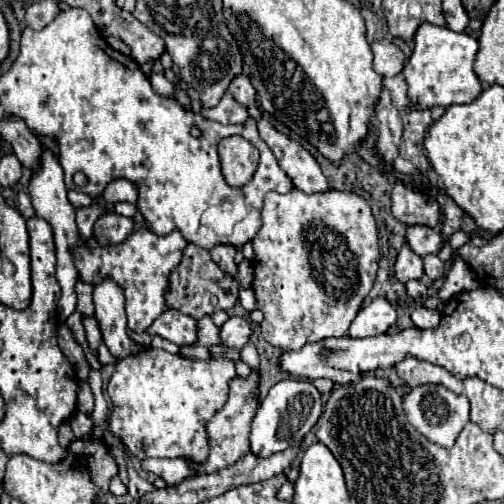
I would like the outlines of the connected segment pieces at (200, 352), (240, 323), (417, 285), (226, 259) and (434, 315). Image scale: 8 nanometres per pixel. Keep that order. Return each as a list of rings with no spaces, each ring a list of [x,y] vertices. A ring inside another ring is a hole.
[[[191,345],[181,347],[181,355],[189,359],[211,359],[211,353],[205,347],[191,347]]]
[[[231,317],[223,327],[219,327],[219,339],[229,349],[241,349],[251,337],[251,323],[241,317]]]
[[[407,281],[405,289],[407,289],[407,295],[411,299],[421,299],[421,297],[427,295],[427,287],[421,281]]]
[[[215,245],[215,247],[211,247],[209,253],[211,253],[211,257],[223,267],[223,271],[235,275],[235,273],[237,273],[237,265],[235,265],[233,257],[235,257],[237,251],[239,251],[239,249],[233,247],[233,245]]]
[[[415,307],[411,311],[411,319],[415,323],[415,327],[437,327],[439,325],[439,319],[441,319],[441,313],[437,309],[427,309],[427,307]]]

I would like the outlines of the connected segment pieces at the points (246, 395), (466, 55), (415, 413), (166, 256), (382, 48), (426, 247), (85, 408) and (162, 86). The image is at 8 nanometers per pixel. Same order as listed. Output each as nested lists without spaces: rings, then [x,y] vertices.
[[[259,371],[249,373],[247,379],[241,377],[233,377],[229,381],[229,399],[227,403],[213,415],[213,419],[207,423],[207,435],[209,435],[209,457],[205,463],[195,463],[195,461],[187,461],[189,467],[195,473],[215,473],[223,467],[231,467],[235,465],[239,459],[245,457],[245,453],[249,453],[249,431],[251,431],[251,421],[255,417],[257,411],[257,397],[259,397]]]
[[[423,23],[415,33],[415,49],[407,61],[403,75],[409,85],[409,107],[431,109],[435,105],[449,107],[453,103],[471,103],[483,91],[479,77],[473,71],[473,61],[479,51],[479,41],[469,33],[455,33],[447,27]]]
[[[419,385],[403,395],[403,409],[409,423],[431,443],[441,447],[451,447],[459,437],[465,423],[469,423],[469,403],[467,397],[457,395],[443,385]]]
[[[141,227],[133,231],[123,243],[107,247],[101,247],[93,235],[89,241],[83,241],[79,237],[79,243],[71,249],[71,255],[81,281],[99,285],[103,279],[113,279],[123,289],[129,329],[135,333],[143,333],[159,317],[159,313],[167,311],[165,295],[169,291],[169,275],[179,265],[185,247],[187,241],[179,231],[157,235],[151,229]]]
[[[381,39],[381,41],[373,41],[371,49],[375,53],[375,71],[381,77],[393,77],[401,73],[405,65],[405,55],[397,45],[393,45],[387,39]]]
[[[415,225],[415,227],[407,227],[407,235],[405,235],[409,247],[425,257],[429,253],[439,253],[443,249],[443,235],[437,229],[431,227],[423,227],[423,225]]]
[[[85,381],[79,383],[79,405],[77,405],[77,411],[89,415],[93,411],[93,393],[89,389],[89,385]]]
[[[153,73],[151,77],[151,85],[153,85],[153,91],[157,93],[157,95],[161,95],[161,97],[173,97],[173,85],[165,79],[165,75],[163,73]]]

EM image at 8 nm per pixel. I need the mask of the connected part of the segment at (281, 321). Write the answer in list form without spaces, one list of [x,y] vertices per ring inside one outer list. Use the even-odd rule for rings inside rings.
[[[291,189],[289,193],[267,193],[261,211],[261,229],[253,237],[253,283],[257,309],[263,311],[261,333],[271,343],[285,351],[299,351],[305,343],[325,337],[347,335],[355,311],[369,295],[379,259],[377,225],[369,203],[353,191],[329,189],[325,193],[303,193]]]

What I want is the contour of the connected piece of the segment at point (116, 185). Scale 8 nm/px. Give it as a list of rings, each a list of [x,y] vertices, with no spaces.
[[[115,179],[105,187],[103,201],[105,203],[119,203],[119,201],[135,203],[137,201],[137,187],[127,179]]]

